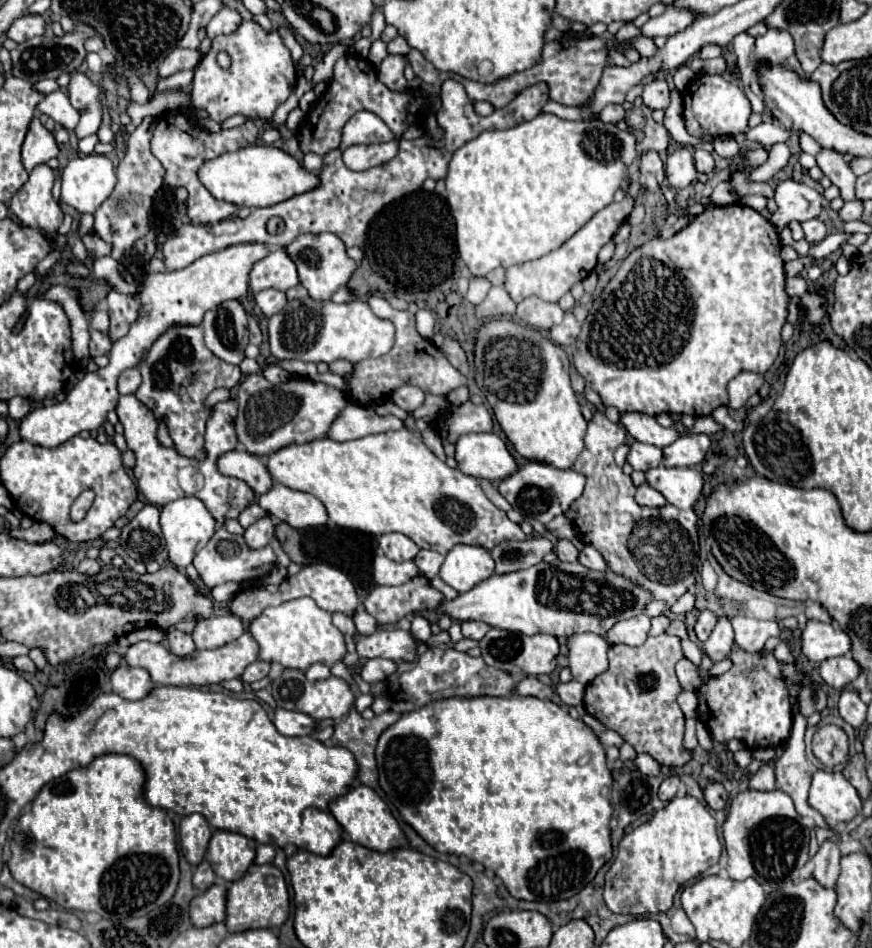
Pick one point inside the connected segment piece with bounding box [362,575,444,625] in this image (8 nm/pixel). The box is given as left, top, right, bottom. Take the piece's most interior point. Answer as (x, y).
(386, 604)

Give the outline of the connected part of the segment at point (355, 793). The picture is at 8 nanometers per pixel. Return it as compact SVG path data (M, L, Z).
M360 783L352 785L344 795L330 801L328 809L334 815L334 819L340 823L344 833L362 847L368 847L374 851L388 851L392 847L398 847L402 841L406 841L402 835L402 829L398 827L396 819L392 817L388 805L366 785L360 785Z

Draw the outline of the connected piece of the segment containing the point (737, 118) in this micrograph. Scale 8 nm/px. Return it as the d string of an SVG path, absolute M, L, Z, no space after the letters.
M700 75L694 79L684 93L684 123L690 135L702 137L702 139L714 139L718 135L738 135L744 133L748 127L748 119L752 115L752 107L744 91L724 79L722 75Z

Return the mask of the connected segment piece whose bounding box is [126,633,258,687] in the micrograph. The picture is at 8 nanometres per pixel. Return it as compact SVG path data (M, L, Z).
M244 633L236 641L230 641L218 649L196 649L194 655L186 657L176 657L170 649L166 649L162 643L152 643L152 641L140 641L130 645L126 653L126 661L132 667L142 667L150 673L154 685L212 685L212 683L222 683L230 679L238 679L244 669L258 659L258 645L250 637L250 633Z

